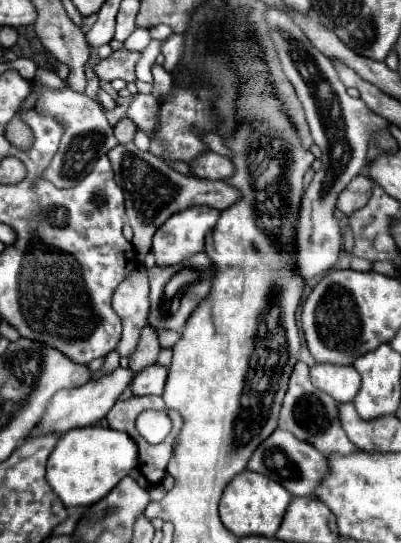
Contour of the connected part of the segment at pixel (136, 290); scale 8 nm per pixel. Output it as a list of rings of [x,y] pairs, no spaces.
[[[141,266],[133,270],[115,290],[113,294],[113,310],[121,318],[123,334],[117,346],[119,356],[129,358],[131,350],[135,350],[135,342],[139,342],[139,334],[143,326],[147,326],[149,314],[149,280],[147,268]]]

